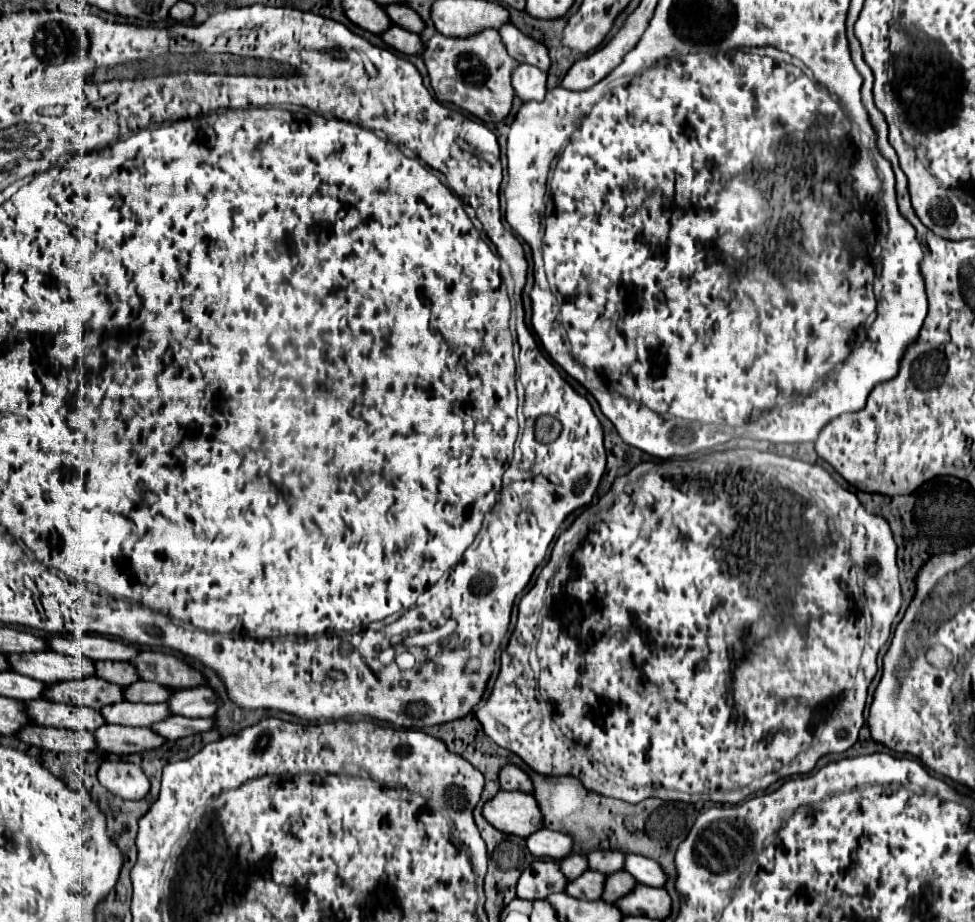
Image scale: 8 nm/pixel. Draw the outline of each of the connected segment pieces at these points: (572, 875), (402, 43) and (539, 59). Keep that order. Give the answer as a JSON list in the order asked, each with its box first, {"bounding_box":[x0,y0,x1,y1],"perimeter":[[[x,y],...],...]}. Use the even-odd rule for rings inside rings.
[{"bounding_box":[558,855,588,881],"perimeter":[[[568,855],[558,865],[560,865],[560,871],[566,875],[568,881],[576,879],[578,875],[582,875],[588,869],[588,863],[586,863],[584,855]]]},{"bounding_box":[382,25,424,55],"perimeter":[[[390,25],[382,35],[382,41],[390,47],[394,47],[396,51],[400,53],[410,53],[410,55],[416,55],[416,53],[422,53],[424,51],[424,45],[420,43],[420,37],[418,33],[412,33],[412,31],[406,31],[402,29],[400,25]]]},{"bounding_box":[500,23,550,71],"perimeter":[[[504,23],[500,27],[500,37],[508,55],[512,55],[512,59],[516,59],[518,63],[528,63],[542,71],[548,71],[550,67],[548,49],[542,43],[536,43],[532,37],[518,31],[512,23]]]}]

